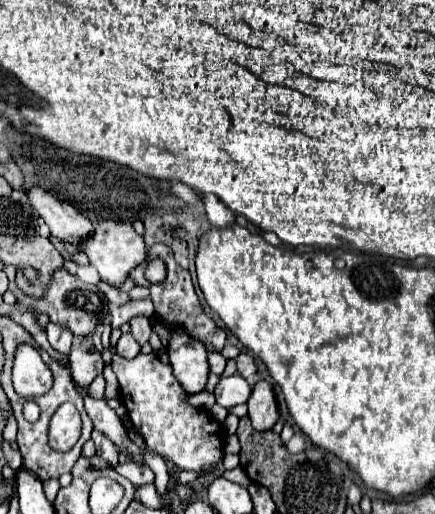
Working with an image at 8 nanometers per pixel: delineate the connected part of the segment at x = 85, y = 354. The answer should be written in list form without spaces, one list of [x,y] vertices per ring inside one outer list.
[[[92,337],[76,339],[70,351],[70,369],[72,369],[74,381],[84,387],[88,387],[92,379],[102,373],[104,361],[92,343]]]

